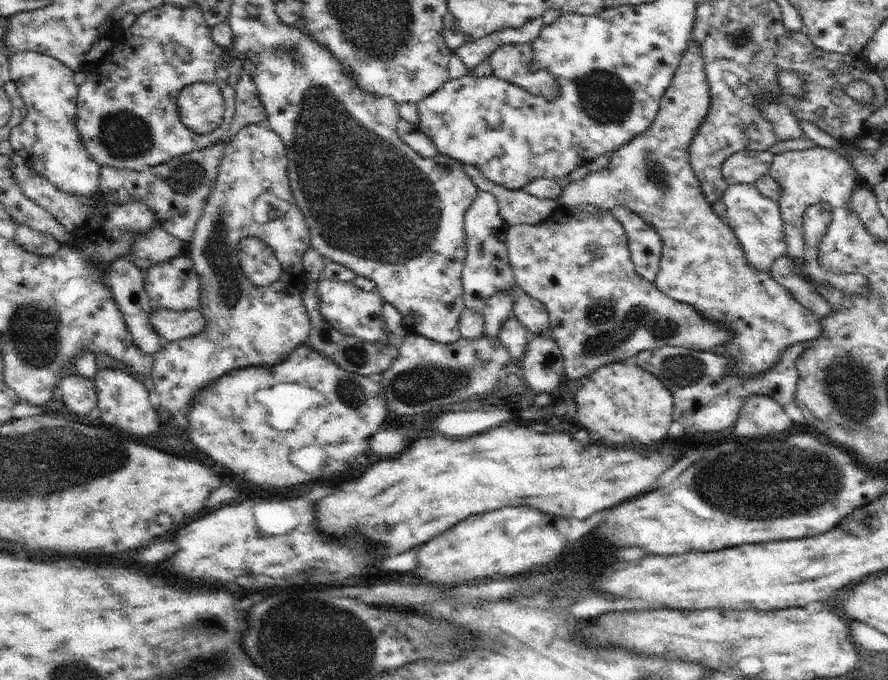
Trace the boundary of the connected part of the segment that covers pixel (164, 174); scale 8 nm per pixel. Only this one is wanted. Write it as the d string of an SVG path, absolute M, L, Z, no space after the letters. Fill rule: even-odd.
M225 139L214 143L210 148L179 156L143 173L111 166L101 167L96 200L109 202L110 205L123 205L132 201L146 203L153 210L156 226L161 226L174 238L189 244L217 179L218 165L225 149L224 142Z

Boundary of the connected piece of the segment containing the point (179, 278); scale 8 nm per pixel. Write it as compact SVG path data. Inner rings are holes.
M188 253L150 265L143 281L159 308L185 311L201 305L199 276Z

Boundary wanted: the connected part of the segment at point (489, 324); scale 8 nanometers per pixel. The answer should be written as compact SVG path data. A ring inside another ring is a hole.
M516 287L511 293L498 291L489 298L488 304L482 309L485 314L484 335L491 339L499 336L502 324L510 318L514 303L522 293L523 288Z

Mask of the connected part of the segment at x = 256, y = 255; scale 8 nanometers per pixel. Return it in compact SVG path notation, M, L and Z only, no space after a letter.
M258 237L240 242L238 256L241 270L256 286L268 286L278 280L281 266L272 248Z

